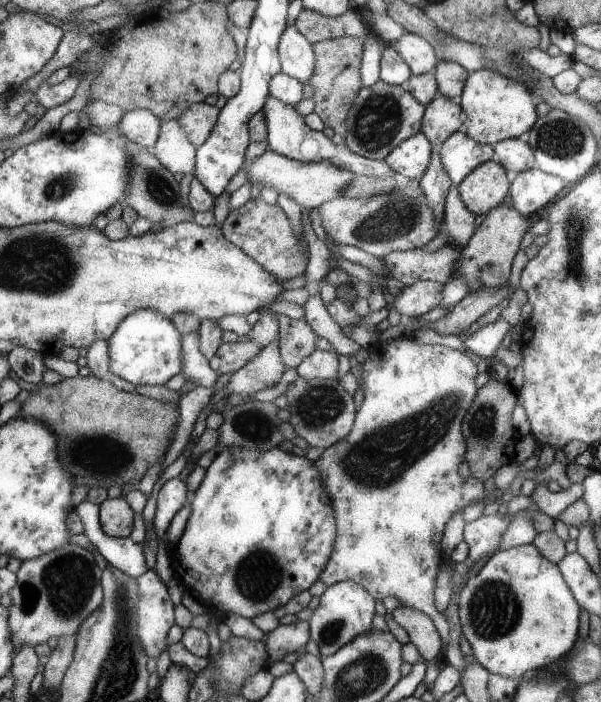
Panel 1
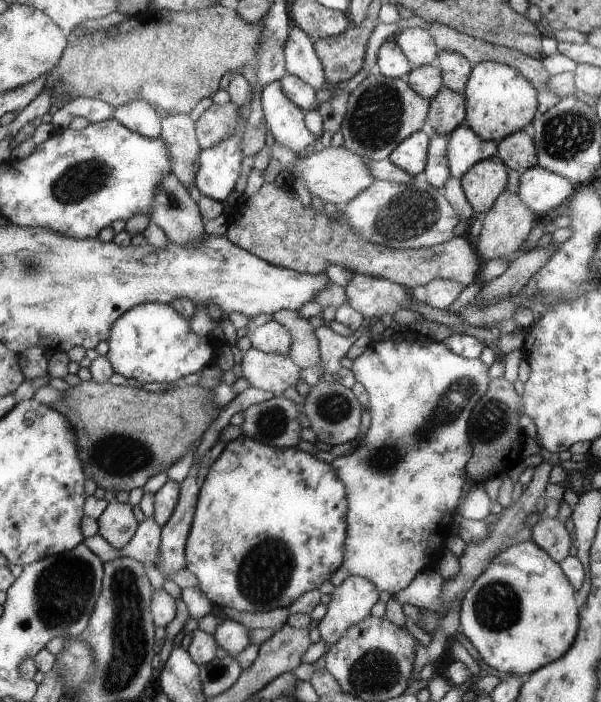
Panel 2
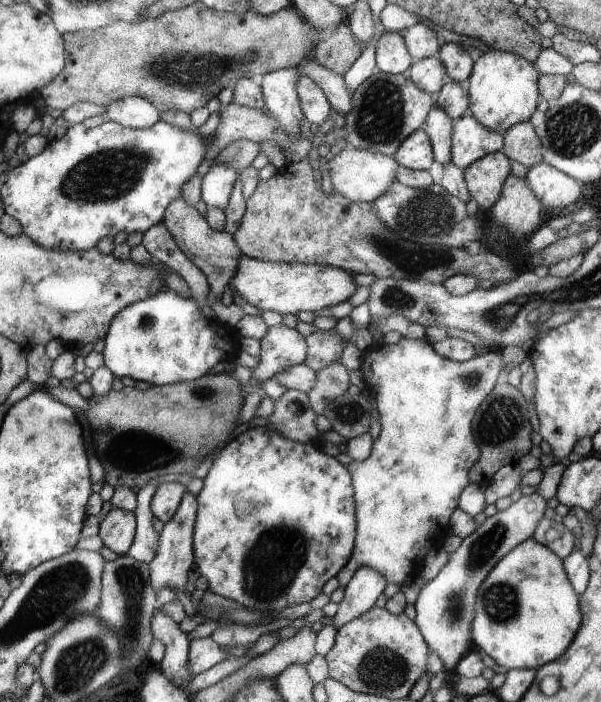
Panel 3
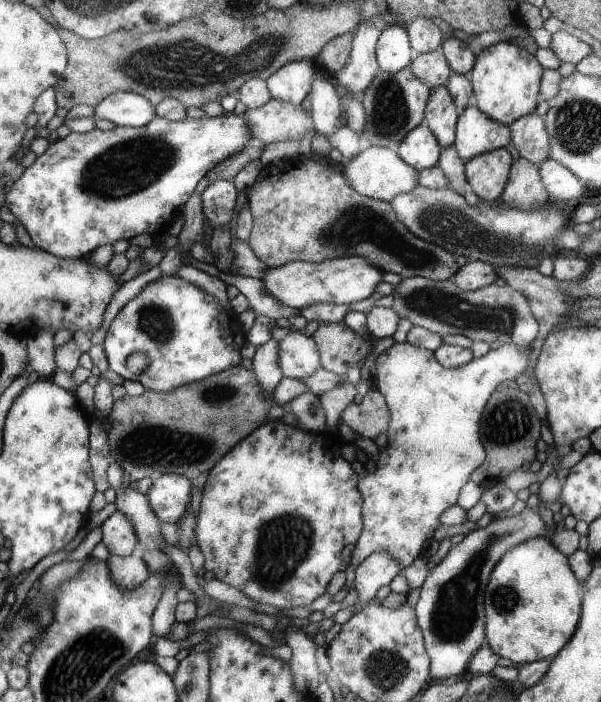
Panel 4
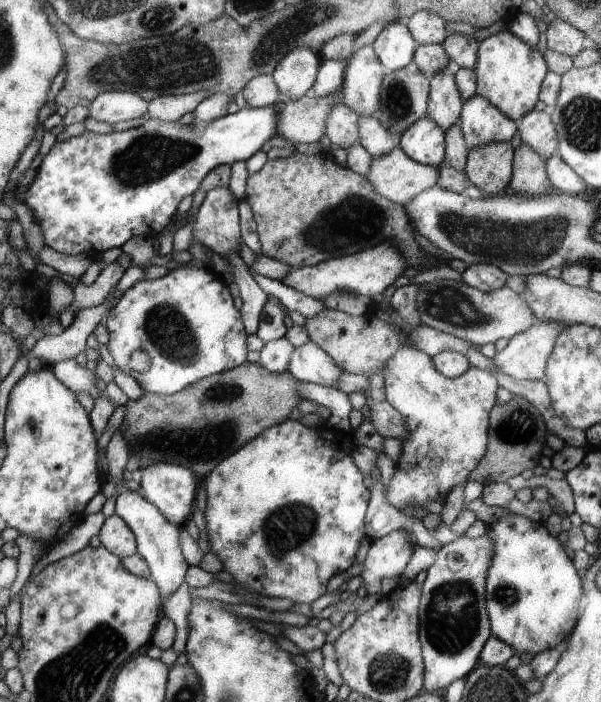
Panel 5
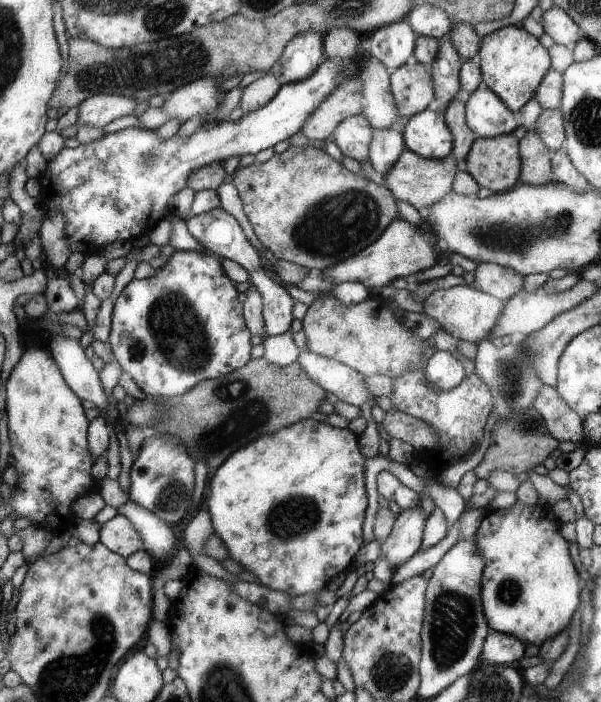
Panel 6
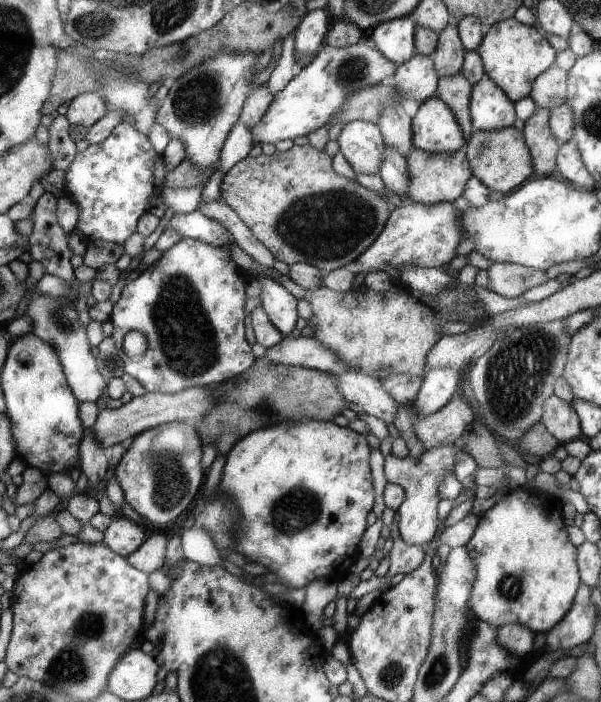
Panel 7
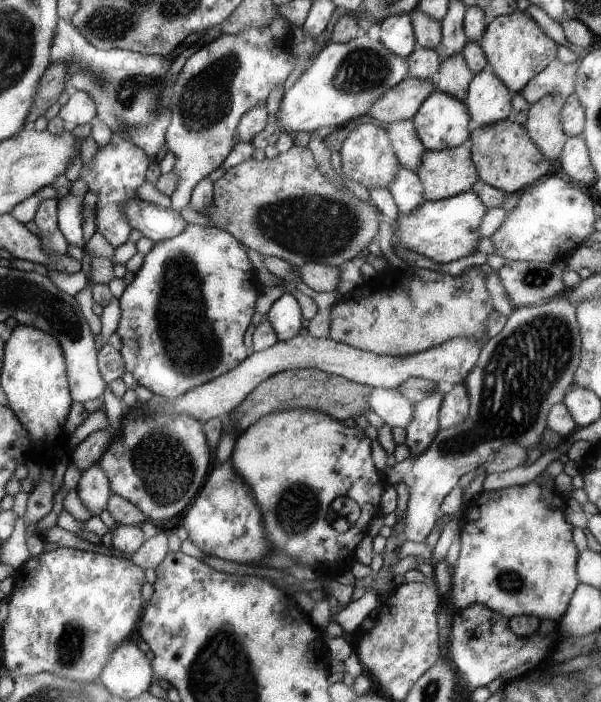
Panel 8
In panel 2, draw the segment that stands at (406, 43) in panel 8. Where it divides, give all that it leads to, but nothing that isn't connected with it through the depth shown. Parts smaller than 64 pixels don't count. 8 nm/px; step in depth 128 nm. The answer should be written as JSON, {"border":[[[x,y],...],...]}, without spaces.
{"border":[[[390,38],[380,46],[376,56],[376,71],[388,78],[404,78],[416,66],[406,58],[401,47],[394,38]]]}

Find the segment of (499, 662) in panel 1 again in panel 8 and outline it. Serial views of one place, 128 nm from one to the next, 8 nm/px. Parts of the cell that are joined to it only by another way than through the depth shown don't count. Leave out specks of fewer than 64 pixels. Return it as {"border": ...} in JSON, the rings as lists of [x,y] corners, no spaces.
{"border":[[[536,479],[523,485],[515,485],[512,487],[502,488],[498,491],[483,491],[479,498],[475,499],[478,504],[475,515],[468,518],[468,522],[464,524],[464,528],[458,532],[460,541],[460,556],[458,562],[450,568],[451,587],[449,592],[449,602],[456,610],[464,610],[476,604],[482,604],[498,614],[511,619],[518,616],[536,616],[541,622],[543,620],[559,621],[564,612],[568,612],[568,602],[573,600],[574,590],[577,590],[578,578],[576,578],[576,558],[578,558],[578,550],[572,542],[572,526],[564,520],[564,514],[560,510],[550,512],[550,504],[544,498],[544,488],[536,484]]]}

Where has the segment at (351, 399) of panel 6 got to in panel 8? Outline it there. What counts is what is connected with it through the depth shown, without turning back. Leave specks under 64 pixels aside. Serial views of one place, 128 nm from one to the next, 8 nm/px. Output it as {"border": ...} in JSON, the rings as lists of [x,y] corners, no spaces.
{"border":[[[370,387],[368,394],[366,394],[366,402],[368,402],[368,409],[373,410],[391,429],[396,426],[406,428],[412,420],[414,414],[414,402],[408,400],[406,396],[396,389],[374,388]]]}

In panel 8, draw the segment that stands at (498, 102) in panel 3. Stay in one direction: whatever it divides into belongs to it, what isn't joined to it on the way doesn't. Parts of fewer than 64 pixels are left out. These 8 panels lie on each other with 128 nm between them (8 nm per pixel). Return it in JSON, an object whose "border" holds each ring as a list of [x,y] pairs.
{"border":[[[518,10],[512,14],[500,16],[500,18],[494,18],[490,24],[487,24],[485,33],[479,40],[486,54],[489,69],[514,93],[520,93],[520,90],[524,89],[530,80],[556,59],[556,44],[528,15],[528,11]]]}

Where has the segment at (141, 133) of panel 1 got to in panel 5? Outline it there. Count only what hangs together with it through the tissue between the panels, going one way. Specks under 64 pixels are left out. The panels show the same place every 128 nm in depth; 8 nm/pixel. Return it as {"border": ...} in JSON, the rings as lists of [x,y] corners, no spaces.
{"border":[[[108,91],[100,94],[88,106],[88,117],[115,124],[148,118],[148,103],[140,96],[126,91]]]}

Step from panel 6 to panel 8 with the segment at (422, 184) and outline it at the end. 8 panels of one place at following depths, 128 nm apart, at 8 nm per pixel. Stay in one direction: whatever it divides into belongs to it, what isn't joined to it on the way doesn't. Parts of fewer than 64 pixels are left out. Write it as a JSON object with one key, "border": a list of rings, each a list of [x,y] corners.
{"border":[[[463,143],[456,148],[424,152],[417,175],[424,186],[424,200],[426,201],[446,200],[468,192],[480,178],[477,167],[474,166],[472,150]]]}

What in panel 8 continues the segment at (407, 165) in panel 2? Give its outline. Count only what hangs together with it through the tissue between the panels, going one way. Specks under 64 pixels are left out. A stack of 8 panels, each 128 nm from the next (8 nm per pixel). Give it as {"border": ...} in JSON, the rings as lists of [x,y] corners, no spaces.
{"border":[[[444,92],[428,96],[412,119],[418,138],[428,151],[456,148],[471,133],[465,102]]]}

